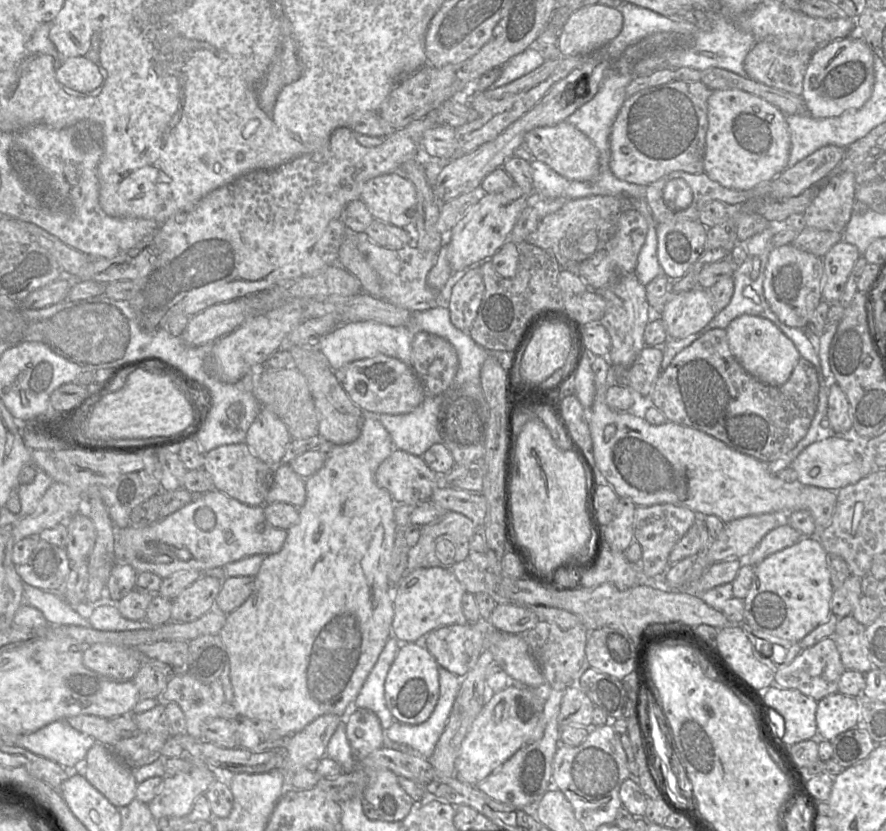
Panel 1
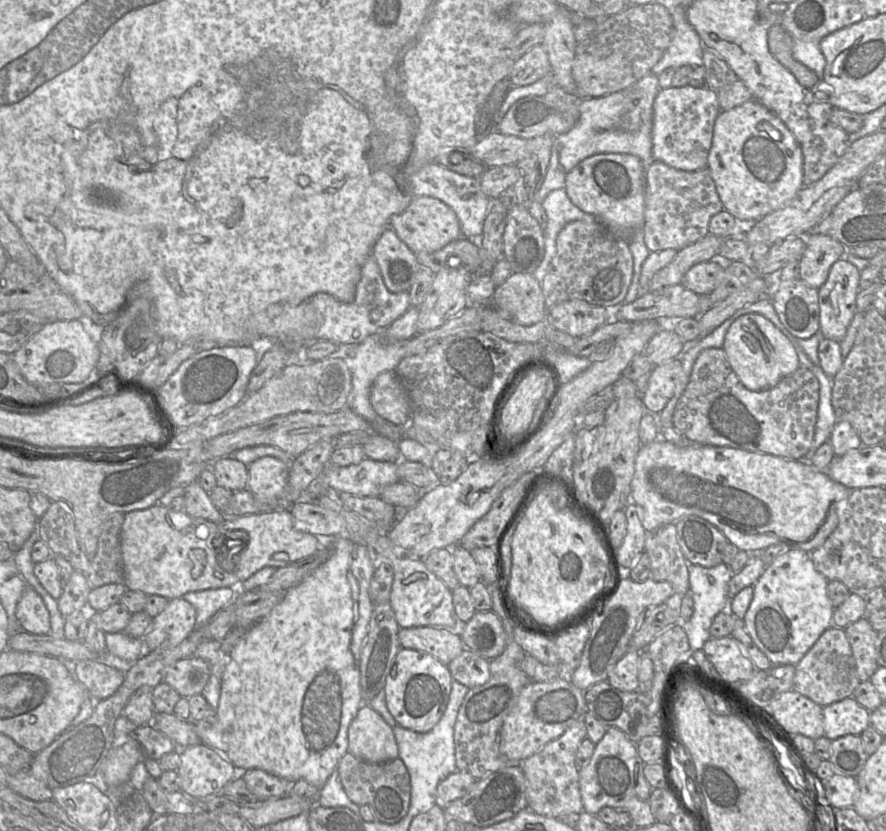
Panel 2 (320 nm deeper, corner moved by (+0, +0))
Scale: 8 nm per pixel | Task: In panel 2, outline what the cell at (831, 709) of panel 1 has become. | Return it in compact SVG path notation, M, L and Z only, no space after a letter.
M852 696L824 706L824 736L830 740L848 734L860 736L870 726L869 715L870 712Z

